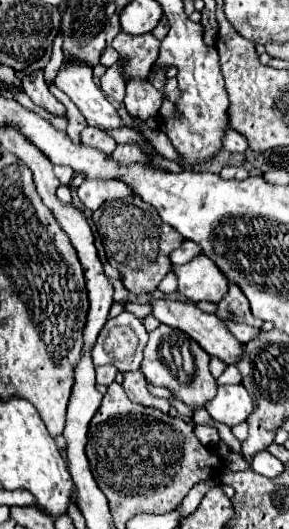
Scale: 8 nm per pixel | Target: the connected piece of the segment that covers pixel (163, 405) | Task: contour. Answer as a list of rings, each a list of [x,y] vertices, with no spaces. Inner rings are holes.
[[[126,371],[122,373],[124,375],[124,391],[126,395],[134,401],[134,403],[142,403],[142,405],[148,405],[148,407],[156,407],[160,411],[166,411],[170,409],[170,403],[168,399],[160,399],[160,397],[154,397],[148,387],[146,387],[146,377],[142,375],[142,371]]]

